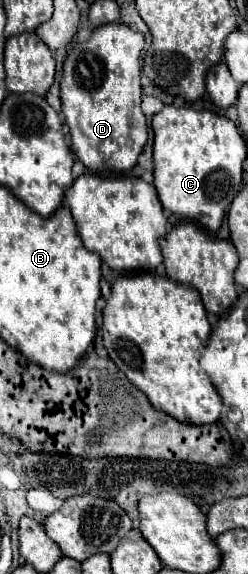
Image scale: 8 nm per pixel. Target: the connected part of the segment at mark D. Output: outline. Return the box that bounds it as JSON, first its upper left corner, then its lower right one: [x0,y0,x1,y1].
[61,23,147,175]

